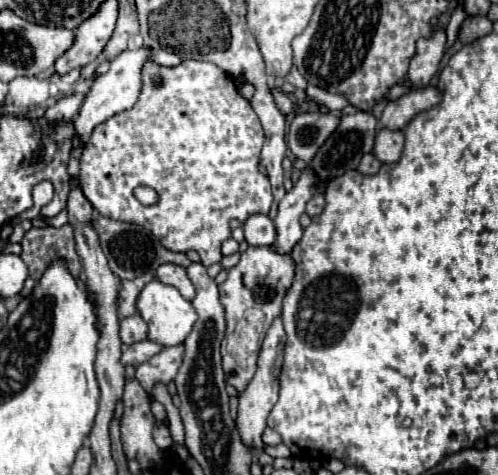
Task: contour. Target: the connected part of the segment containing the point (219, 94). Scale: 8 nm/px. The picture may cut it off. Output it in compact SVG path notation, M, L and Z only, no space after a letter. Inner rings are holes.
M185 59L181 65L177 67L161 67L153 61L147 63L147 69L143 69L143 91L141 91L141 97L139 101L135 103L133 109L129 111L123 111L123 113L117 113L115 117L103 121L101 125L97 125L91 133L91 139L87 141L87 147L83 151L83 157L81 157L81 171L79 171L79 179L81 179L81 189L85 193L85 197L91 201L91 205L103 215L103 217L109 217L109 219L117 219L117 221L127 221L127 223L135 223L135 225L143 225L145 229L149 229L159 241L163 247L167 247L169 251L189 251L189 249L195 249L201 257L201 263L205 267L213 265L213 263L219 263L221 261L221 243L225 239L229 239L229 221L231 219L239 219L241 223L245 223L251 215L267 215L269 213L269 207L273 203L273 195L271 195L271 185L269 185L269 179L259 171L259 153L261 153L261 147L263 147L263 141L265 141L265 133L263 133L263 127L259 123L259 117L255 115L253 107L249 105L249 101L237 91L235 83L233 83L233 77L227 75L225 71L221 71L217 65L211 65L211 63L205 63L205 61L195 61L195 59ZM159 77L161 83L155 85L153 79ZM137 185L149 185L153 187L157 193L159 193L159 203L157 205L151 205L151 207L145 207L141 205L135 197L133 197L133 189Z

